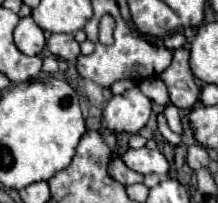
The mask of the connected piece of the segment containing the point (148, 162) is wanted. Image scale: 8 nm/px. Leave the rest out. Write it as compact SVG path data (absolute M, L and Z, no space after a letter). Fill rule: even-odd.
M128 148L122 154L122 160L126 162L126 166L130 166L132 170L140 172L140 174L158 174L158 176L166 176L170 170L170 164L166 160L166 156L156 148L140 148L140 150L132 150Z

